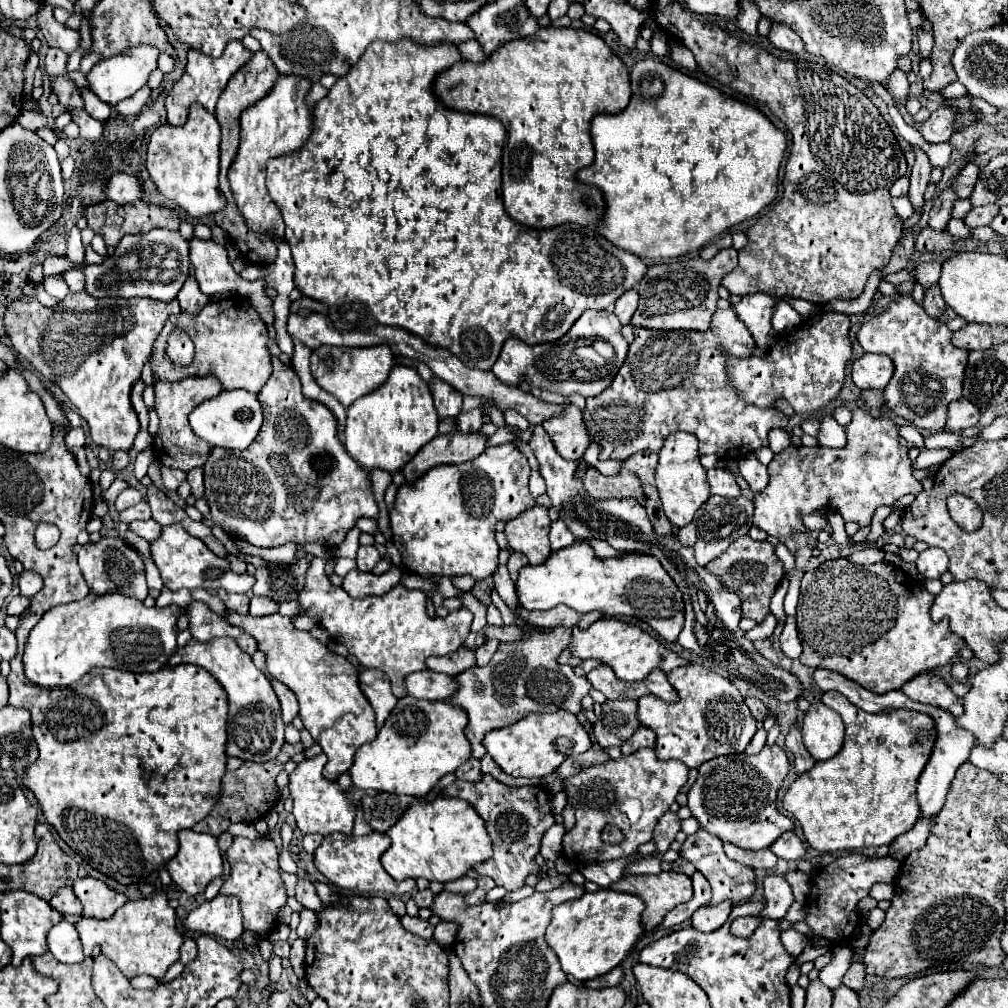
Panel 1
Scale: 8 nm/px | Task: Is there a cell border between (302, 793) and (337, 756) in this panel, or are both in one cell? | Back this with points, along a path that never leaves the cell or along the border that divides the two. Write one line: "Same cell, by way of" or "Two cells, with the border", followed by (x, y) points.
Two cells, with the border (323, 753), (327, 756), (327, 764), (324, 766), (323, 771), (324, 778), (329, 778), (333, 781), (336, 781)

